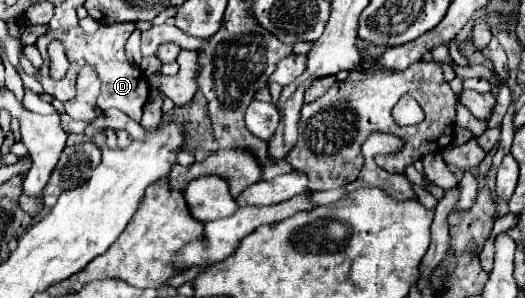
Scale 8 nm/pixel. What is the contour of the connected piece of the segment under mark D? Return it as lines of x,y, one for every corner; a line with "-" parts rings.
115,23
115,25
101,25
99,31
93,33
93,35
85,35
81,27
77,27
77,29
59,29
59,31
51,31
47,35
41,35
35,43
41,53
45,53
47,45
51,41
61,41
63,47
65,47
65,55
71,63
71,67
69,67
69,71
63,79
53,79
49,75
49,69
41,67
43,91
57,97
59,101
69,101
69,95
77,95
75,85
77,85
79,71
83,69
83,65
91,65
97,71
97,77
101,81
101,93
99,93
99,99
97,99
97,107
101,111
115,107
115,109
121,109
123,113
127,113
131,119
139,121
141,115
143,115
143,107
149,101
149,81
141,73
139,67
131,65
125,59
125,43
127,43
129,35
133,33
133,29
135,29
135,23

